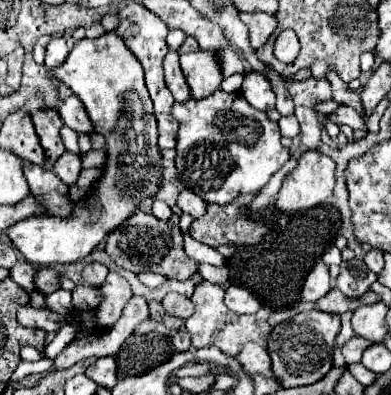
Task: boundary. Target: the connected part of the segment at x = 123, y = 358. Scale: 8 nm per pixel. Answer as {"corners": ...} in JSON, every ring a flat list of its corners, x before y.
{"corners":[[144,333,144,335,130,335,118,355,118,377,124,379,128,375,142,375,156,365,168,361,174,353,174,347,168,337,162,337,160,333]]}

